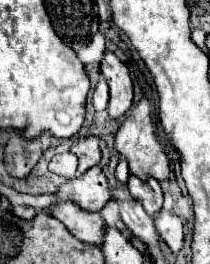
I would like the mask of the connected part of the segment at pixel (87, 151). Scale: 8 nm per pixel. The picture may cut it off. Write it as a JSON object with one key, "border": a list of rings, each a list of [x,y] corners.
{"border":[[[88,135],[88,137],[82,137],[78,139],[70,151],[78,157],[80,165],[78,165],[78,171],[84,173],[88,171],[90,167],[98,165],[100,163],[100,157],[102,157],[102,151],[100,151],[100,139],[94,137],[94,135]]]}

